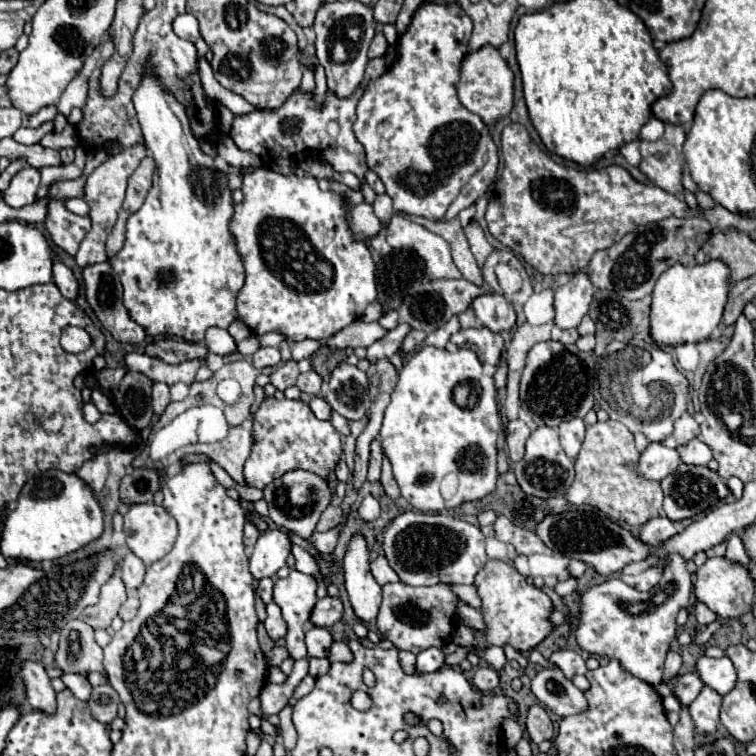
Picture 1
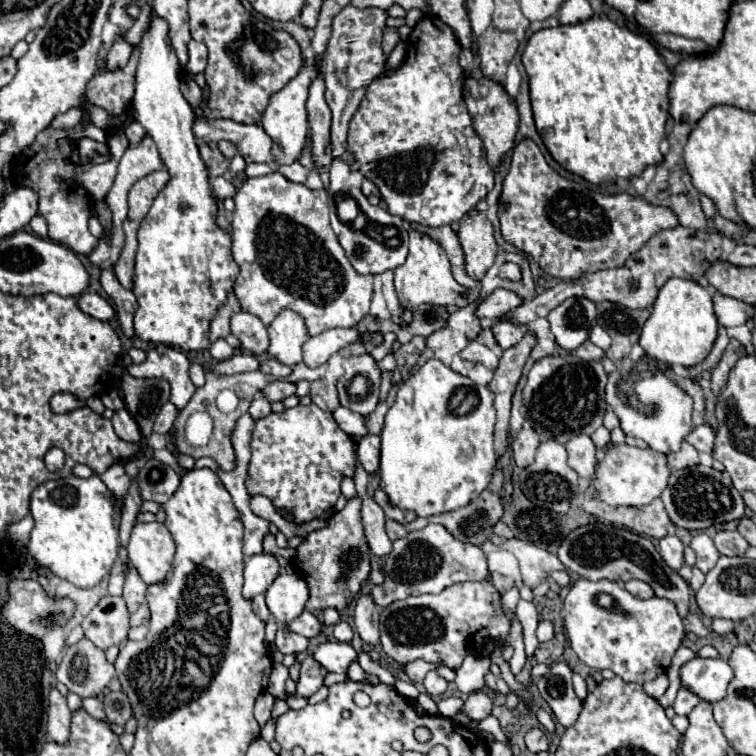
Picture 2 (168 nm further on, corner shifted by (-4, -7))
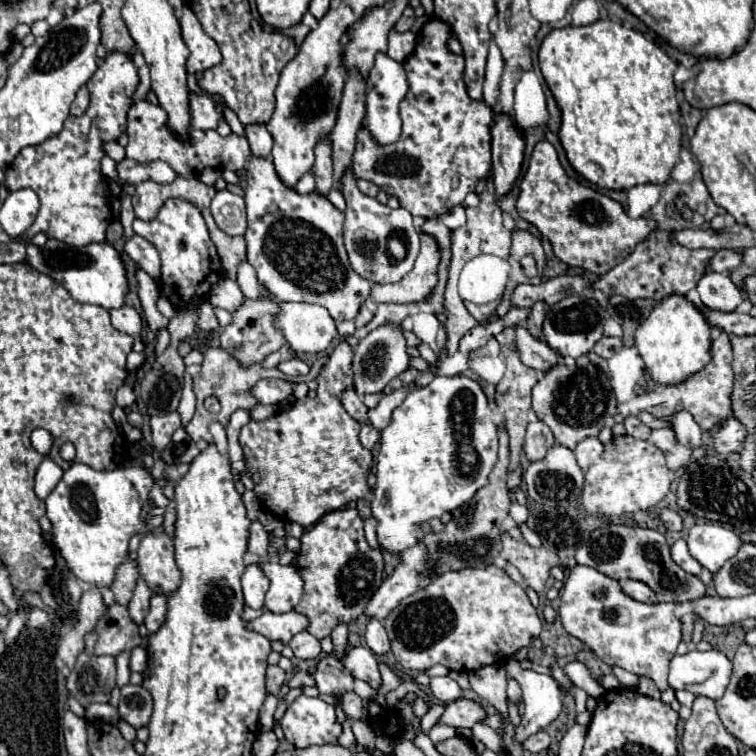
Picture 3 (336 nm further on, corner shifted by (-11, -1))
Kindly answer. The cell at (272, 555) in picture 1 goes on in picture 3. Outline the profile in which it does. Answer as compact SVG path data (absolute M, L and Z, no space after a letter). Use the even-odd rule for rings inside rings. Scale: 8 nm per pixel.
M251 564L247 566L245 574L241 576L241 590L243 590L243 604L251 610L261 610L263 608L263 598L267 592L269 580L263 576L263 572Z

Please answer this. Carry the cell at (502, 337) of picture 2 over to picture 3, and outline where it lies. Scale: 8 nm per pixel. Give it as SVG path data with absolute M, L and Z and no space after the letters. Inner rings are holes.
M517 328L517 352L521 356L521 362L533 370L539 372L547 372L551 370L551 366L559 364L559 356L555 356L555 352L541 340L531 338L531 334L527 332L527 328Z

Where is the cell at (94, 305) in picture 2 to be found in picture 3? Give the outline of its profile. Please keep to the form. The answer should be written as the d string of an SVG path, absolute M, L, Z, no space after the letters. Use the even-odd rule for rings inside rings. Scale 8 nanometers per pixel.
M123 306L117 310L111 310L111 322L119 332L125 332L133 338L141 338L143 334L143 316L131 308L131 306Z

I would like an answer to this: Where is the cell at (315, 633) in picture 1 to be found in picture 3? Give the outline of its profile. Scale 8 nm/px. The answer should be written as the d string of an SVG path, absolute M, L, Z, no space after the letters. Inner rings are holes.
M351 648L347 650L345 656L345 668L351 670L359 680L367 682L371 688L379 690L383 680L381 680L381 672L377 666L377 656L369 650L369 648Z

